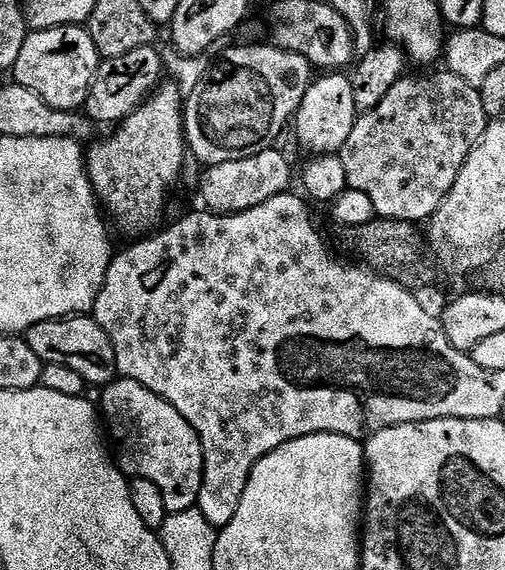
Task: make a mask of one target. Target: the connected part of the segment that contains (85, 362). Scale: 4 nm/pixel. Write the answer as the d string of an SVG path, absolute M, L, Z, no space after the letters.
M71 316L53 318L40 322L25 331L26 342L40 356L42 363L65 364L66 367L80 372L80 376L91 387L101 388L116 377L114 368L114 349L108 336L90 316Z

